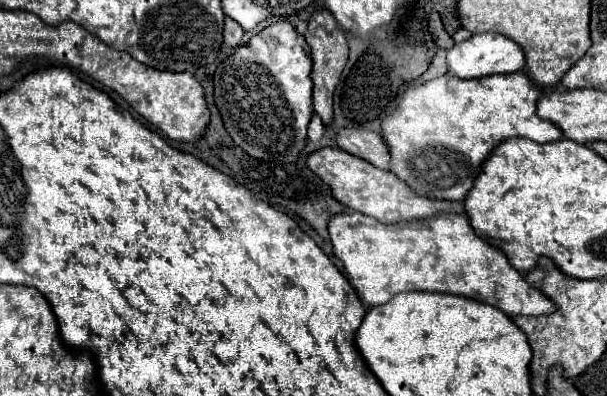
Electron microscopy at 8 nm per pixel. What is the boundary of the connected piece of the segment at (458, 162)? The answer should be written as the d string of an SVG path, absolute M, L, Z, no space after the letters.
M445 73L421 85L407 87L397 109L381 121L381 137L391 155L389 171L393 171L421 197L463 201L479 175L481 163L501 141L509 137L525 137L539 143L549 143L561 137L551 123L545 119L541 121L535 115L535 99L539 99L539 89L525 73L487 75L483 79L457 79L455 75Z

